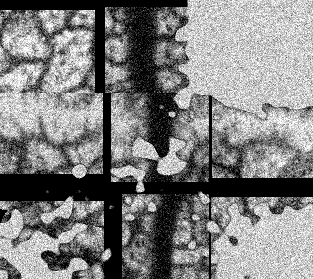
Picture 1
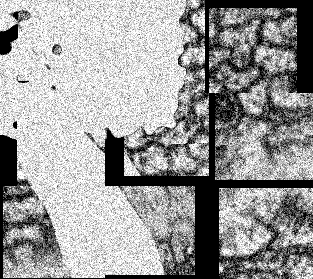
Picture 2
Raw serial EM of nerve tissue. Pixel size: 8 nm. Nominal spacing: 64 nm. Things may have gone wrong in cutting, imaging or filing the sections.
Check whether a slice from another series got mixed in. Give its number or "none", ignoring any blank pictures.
none

